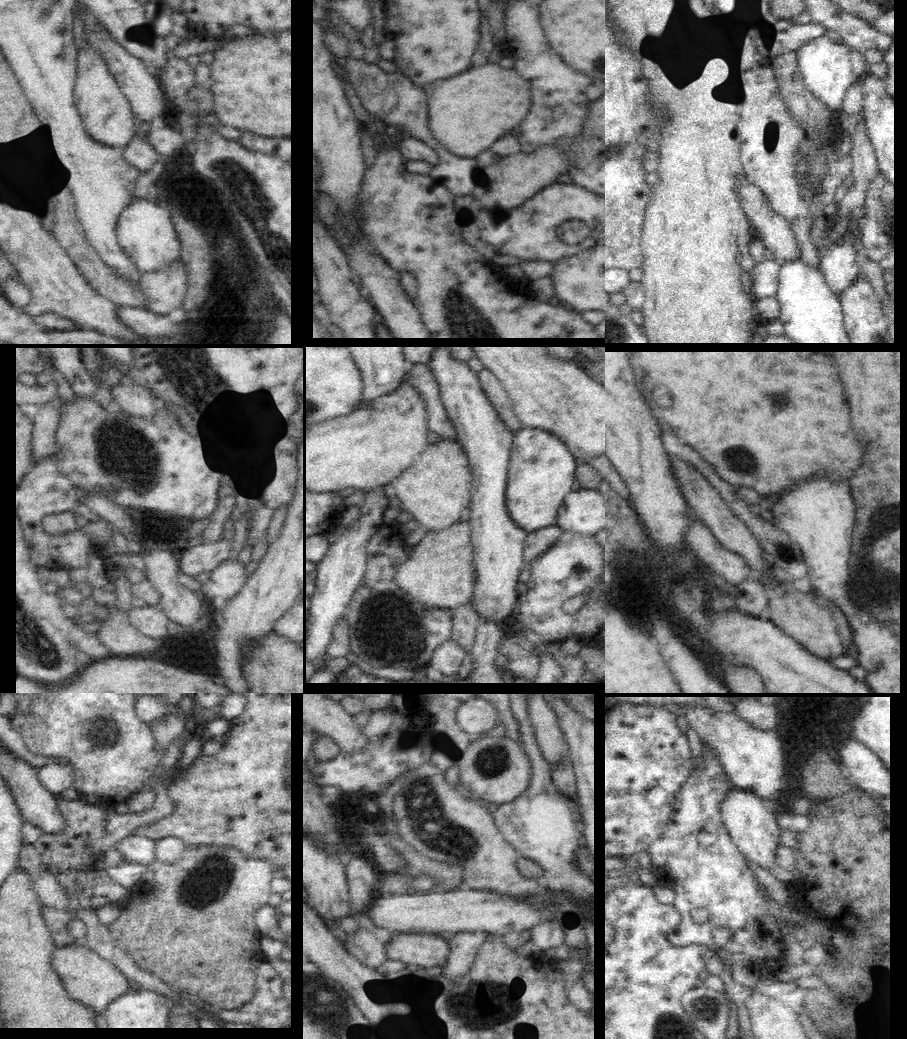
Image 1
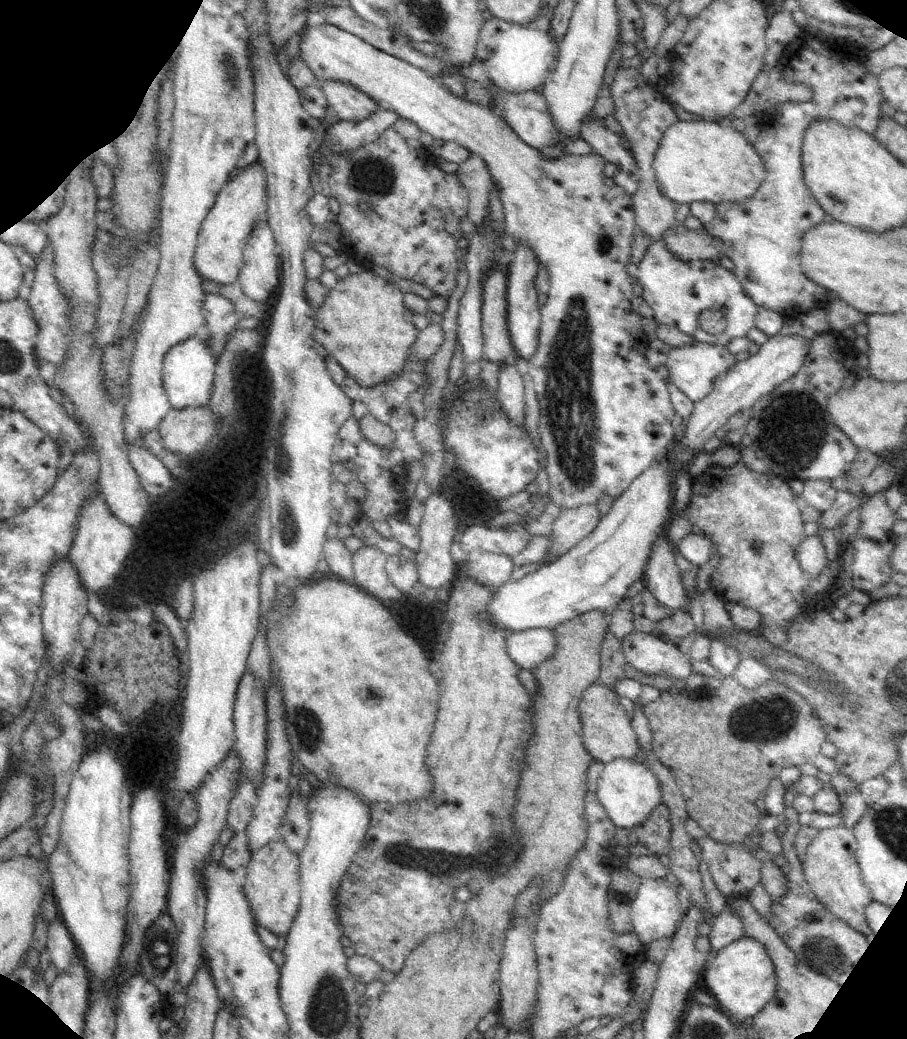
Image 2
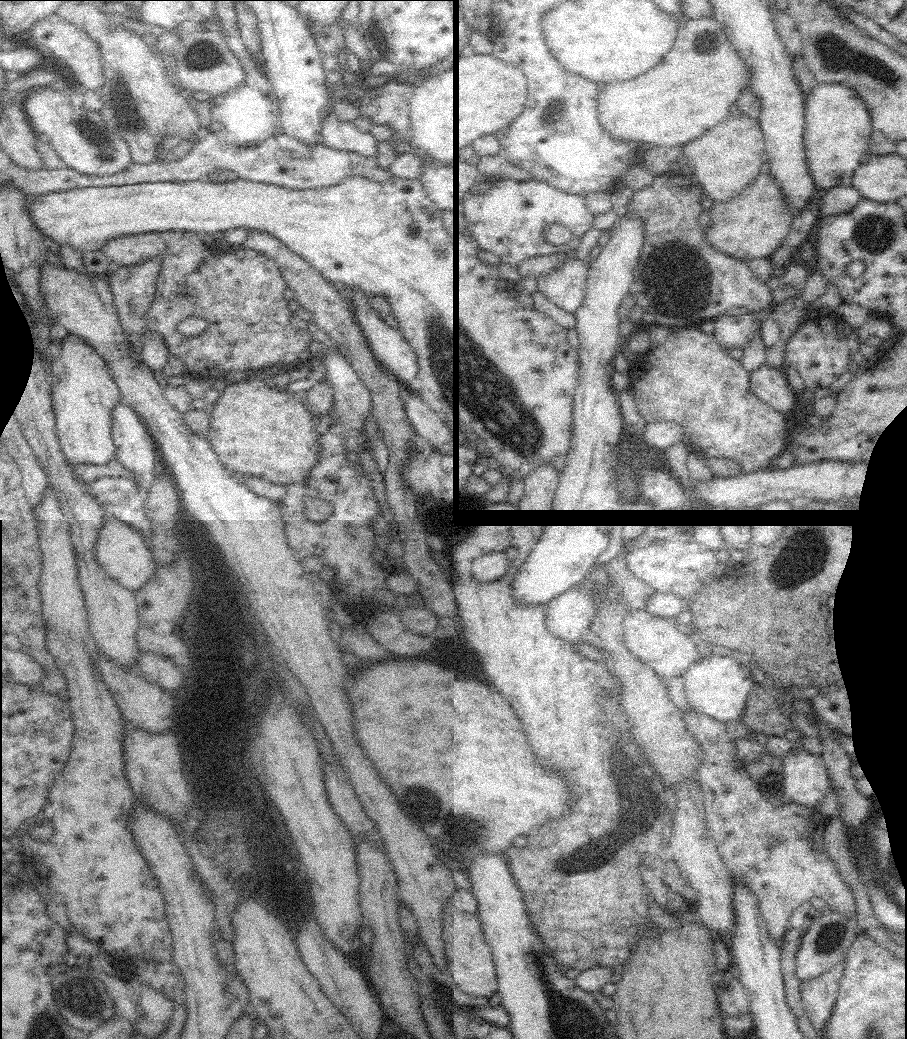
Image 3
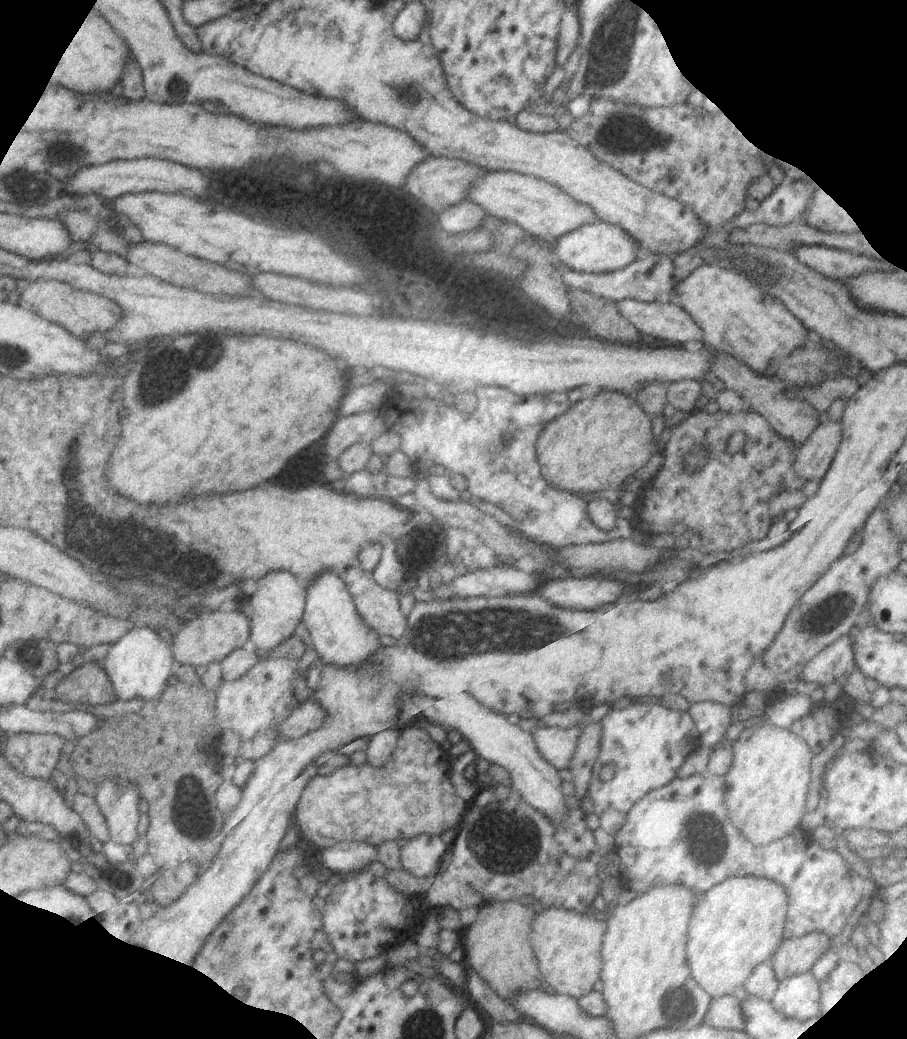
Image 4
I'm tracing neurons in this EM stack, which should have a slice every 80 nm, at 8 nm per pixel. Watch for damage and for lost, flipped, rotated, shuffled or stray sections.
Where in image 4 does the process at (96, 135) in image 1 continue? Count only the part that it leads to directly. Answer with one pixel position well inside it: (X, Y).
(739, 318)

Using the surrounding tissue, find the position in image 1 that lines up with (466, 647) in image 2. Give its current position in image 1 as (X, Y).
(251, 652)

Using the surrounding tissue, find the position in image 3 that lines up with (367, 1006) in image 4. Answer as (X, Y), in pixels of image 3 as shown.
(890, 294)

